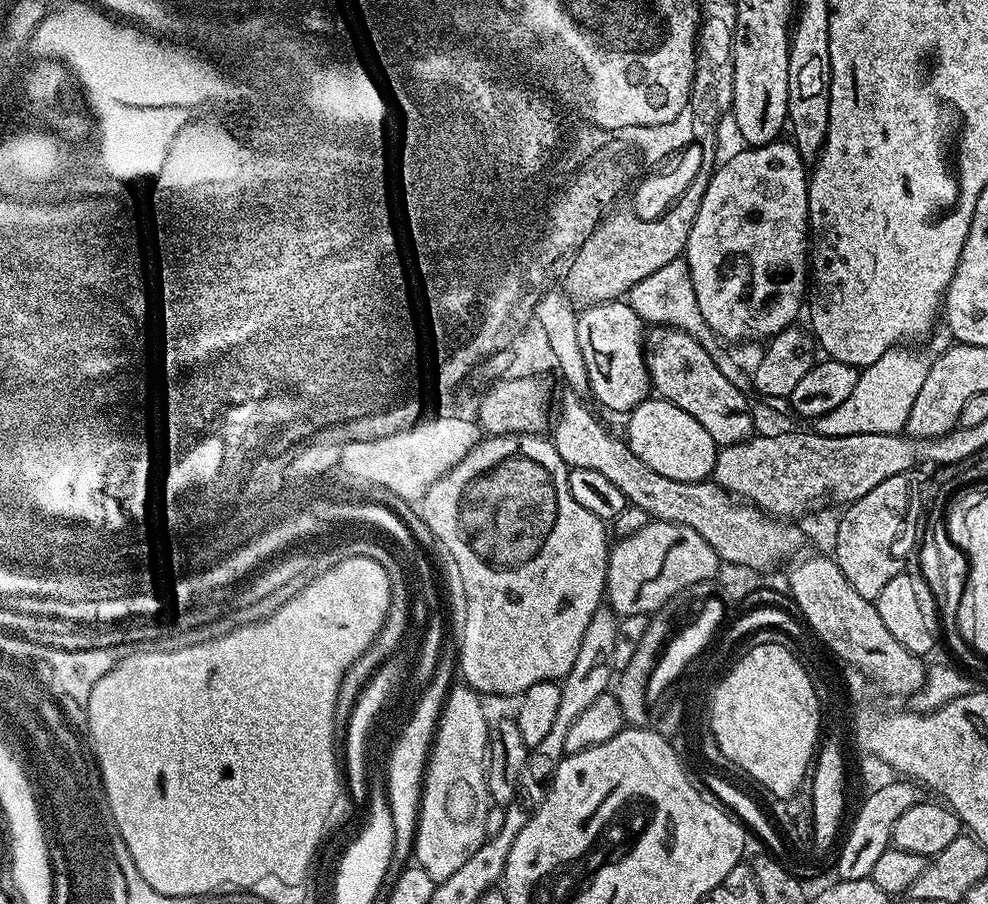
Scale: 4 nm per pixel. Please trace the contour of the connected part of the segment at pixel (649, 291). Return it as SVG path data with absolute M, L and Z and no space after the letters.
M676 258L666 266L662 266L646 278L642 278L636 285L629 287L626 294L626 302L635 310L646 324L668 324L672 328L682 329L684 333L690 334L706 352L714 359L714 364L734 386L749 389L752 385L752 374L758 370L759 363L765 358L766 346L763 341L751 341L741 345L736 357L727 354L727 345L710 330L702 318L702 310L698 309L697 295L694 293L693 280L690 278L687 259Z

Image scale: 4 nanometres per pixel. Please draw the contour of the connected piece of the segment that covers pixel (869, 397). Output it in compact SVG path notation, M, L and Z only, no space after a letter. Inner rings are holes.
M897 346L886 350L878 362L861 371L858 386L850 393L850 398L842 402L830 414L821 416L815 421L814 431L823 436L832 432L851 432L852 434L897 434L905 431L910 410L914 406L914 398L918 398L918 390L922 390L922 382L926 382L929 357L919 356L911 352L911 347Z

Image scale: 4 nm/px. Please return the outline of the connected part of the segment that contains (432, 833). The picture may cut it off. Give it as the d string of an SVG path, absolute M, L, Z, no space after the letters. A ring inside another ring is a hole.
M467 686L453 687L444 701L444 709L440 711L436 735L432 737L432 751L428 753L428 767L424 770L424 790L420 793L420 821L416 823L414 860L419 868L426 870L426 874L430 874L430 878L437 882L457 872L486 839L486 814L490 797L484 766L488 759L490 719L484 713L483 702L481 693L474 689Z

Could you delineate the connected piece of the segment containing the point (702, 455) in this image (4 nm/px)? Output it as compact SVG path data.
M649 398L627 413L628 433L626 439L630 450L650 470L658 470L666 478L674 478L674 482L694 482L708 480L712 475L712 467L716 461L718 446L710 434L706 434L706 426L702 422L694 422L686 410L678 410L668 400Z

